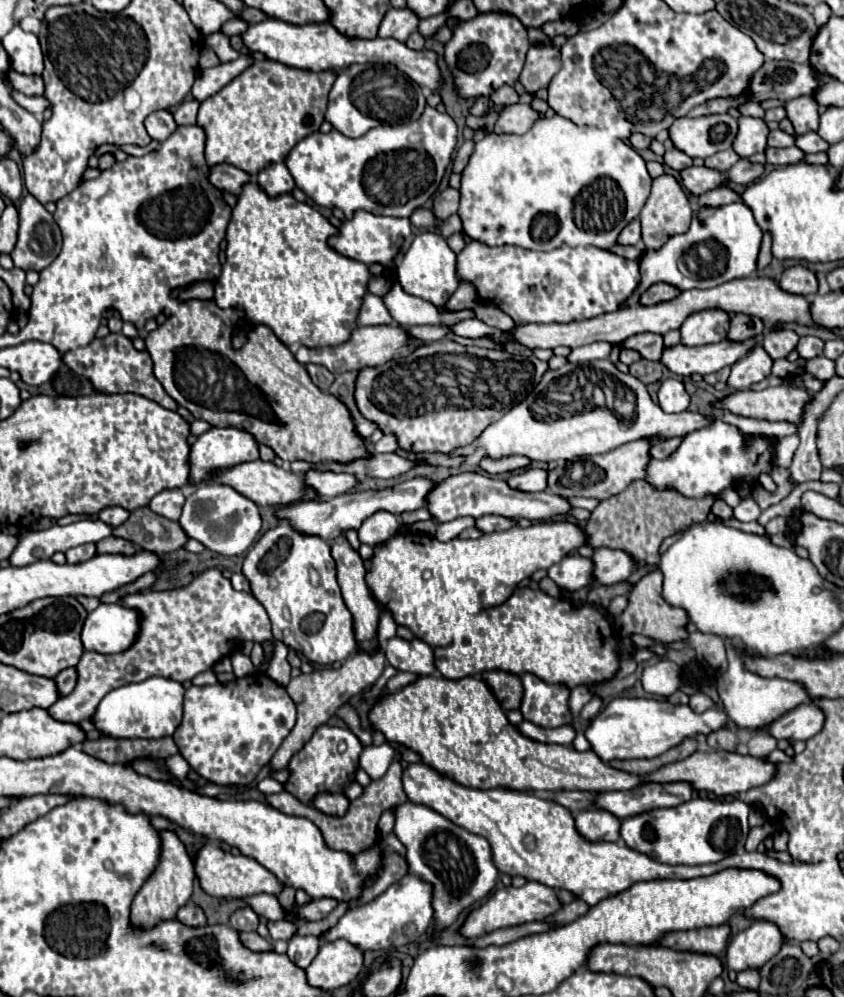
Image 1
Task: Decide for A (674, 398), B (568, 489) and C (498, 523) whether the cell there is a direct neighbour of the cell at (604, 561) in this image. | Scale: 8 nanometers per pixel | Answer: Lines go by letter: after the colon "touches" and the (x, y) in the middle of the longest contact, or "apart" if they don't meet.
A: apart
B: apart
C: apart

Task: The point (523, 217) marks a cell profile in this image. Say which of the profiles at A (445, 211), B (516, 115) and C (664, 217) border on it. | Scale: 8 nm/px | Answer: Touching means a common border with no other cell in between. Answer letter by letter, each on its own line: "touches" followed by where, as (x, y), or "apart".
A: touches (458, 201)
B: touches (515, 133)
C: touches (647, 198)

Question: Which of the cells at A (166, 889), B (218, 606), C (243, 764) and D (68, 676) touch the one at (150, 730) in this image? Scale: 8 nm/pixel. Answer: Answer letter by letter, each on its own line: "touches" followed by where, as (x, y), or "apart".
A: apart
B: touches (133, 682)
C: touches (182, 712)
D: apart

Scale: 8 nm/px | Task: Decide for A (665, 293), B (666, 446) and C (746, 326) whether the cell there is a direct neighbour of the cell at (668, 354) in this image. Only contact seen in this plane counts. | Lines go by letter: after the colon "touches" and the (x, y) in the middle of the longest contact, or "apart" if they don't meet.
A: apart
B: apart
C: touches (744, 340)

